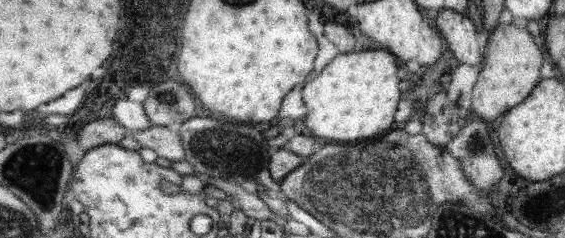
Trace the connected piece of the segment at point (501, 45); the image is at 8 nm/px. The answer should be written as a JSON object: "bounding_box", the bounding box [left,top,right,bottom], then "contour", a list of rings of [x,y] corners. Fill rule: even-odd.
{"bounding_box":[471,24,543,121],"contour":[[[508,24],[503,28],[497,28],[493,31],[493,38],[489,40],[489,49],[487,57],[481,64],[482,69],[479,71],[477,81],[474,83],[471,91],[471,108],[481,118],[488,121],[493,121],[499,115],[505,115],[511,111],[511,108],[523,103],[527,96],[531,95],[537,83],[539,83],[539,71],[541,71],[541,63],[543,63],[543,51],[535,45],[533,37],[529,35],[529,31],[525,28],[519,29],[515,25]]]}

